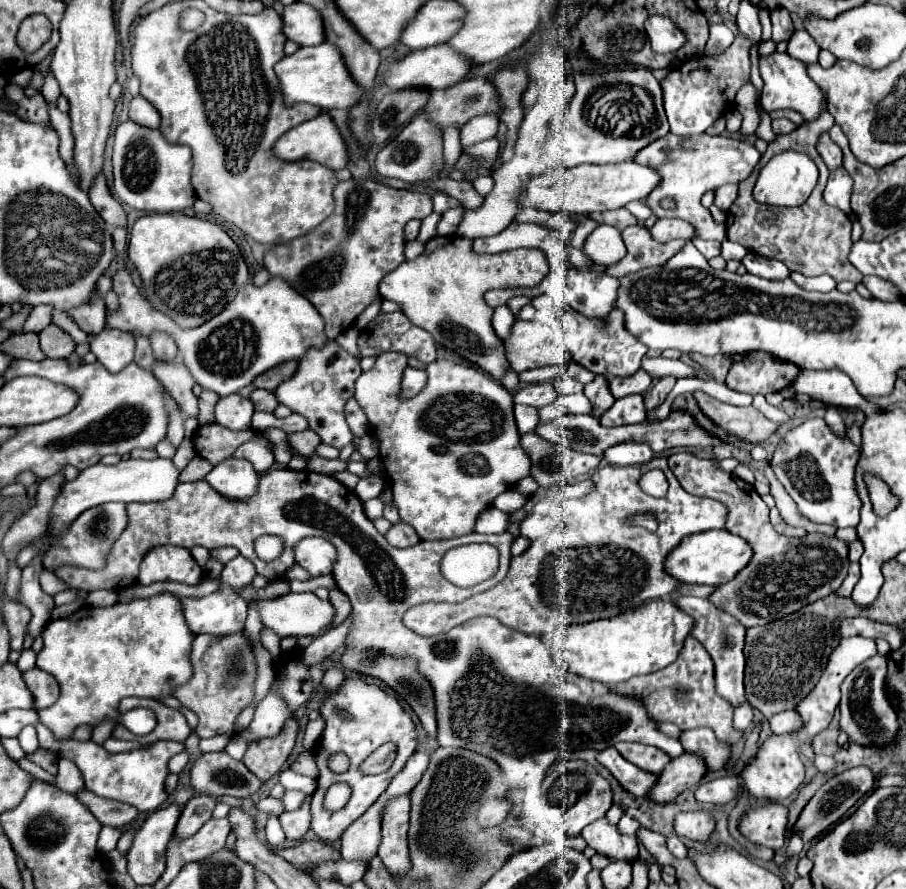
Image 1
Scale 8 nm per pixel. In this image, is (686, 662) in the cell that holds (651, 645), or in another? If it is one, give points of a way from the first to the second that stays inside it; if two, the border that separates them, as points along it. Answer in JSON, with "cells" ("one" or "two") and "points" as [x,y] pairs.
{"cells":"two","points":[[611,685],[628,681],[636,676],[656,673],[668,667],[677,660],[685,641],[691,635]]}

